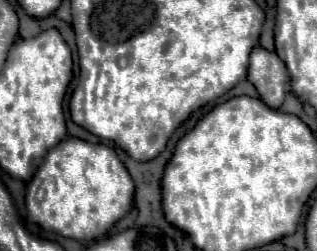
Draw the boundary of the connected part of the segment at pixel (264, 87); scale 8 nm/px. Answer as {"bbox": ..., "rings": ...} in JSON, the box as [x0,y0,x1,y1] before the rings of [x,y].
{"bbox":[247,46,289,110],"rings":[[[261,46],[253,48],[249,58],[247,78],[257,88],[261,100],[269,108],[277,110],[283,104],[285,92],[289,88],[289,76],[287,76],[285,62],[279,60],[275,52],[267,52]]]}

